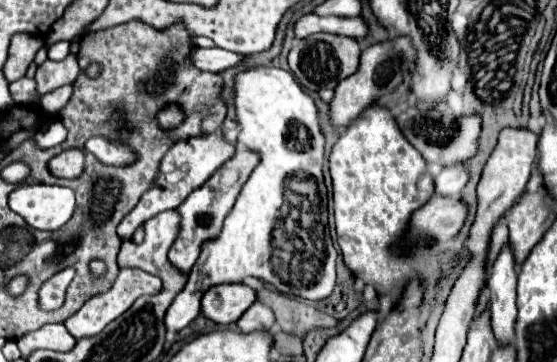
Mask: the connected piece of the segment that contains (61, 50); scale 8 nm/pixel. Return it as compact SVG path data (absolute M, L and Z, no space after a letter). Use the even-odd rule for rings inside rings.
M56 42L50 50L48 50L48 58L50 60L64 60L70 52L70 42Z

